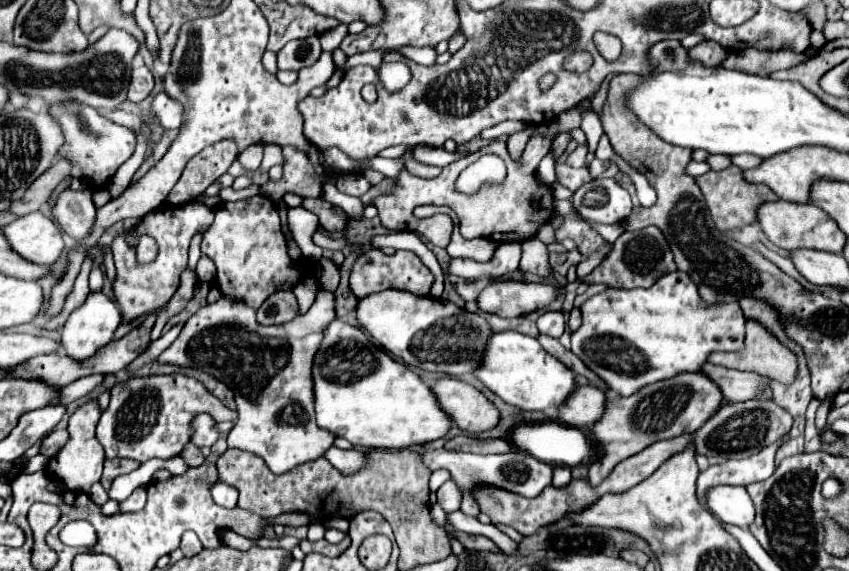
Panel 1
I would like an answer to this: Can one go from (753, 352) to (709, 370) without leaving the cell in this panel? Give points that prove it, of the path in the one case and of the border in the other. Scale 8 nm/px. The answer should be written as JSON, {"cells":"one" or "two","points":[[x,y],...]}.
{"cells":"two","points":[[707,362],[714,365],[721,365],[730,369],[756,372],[760,375],[763,375],[764,377],[771,378],[771,380]]}

